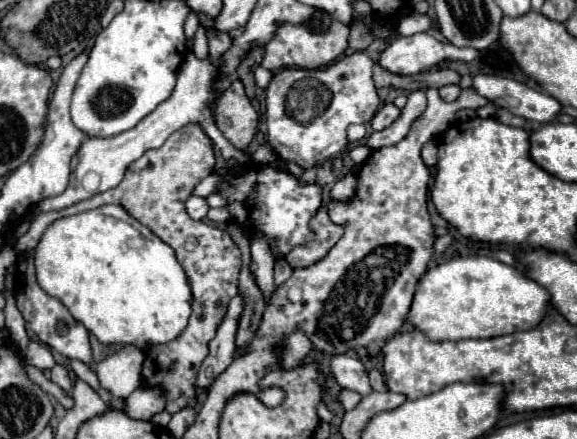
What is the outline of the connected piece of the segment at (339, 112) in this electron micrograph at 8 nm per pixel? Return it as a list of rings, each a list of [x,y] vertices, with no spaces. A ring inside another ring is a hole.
[[[355,51],[351,55],[345,55],[343,59],[337,59],[323,69],[299,69],[299,67],[281,69],[273,77],[273,81],[269,83],[267,93],[265,93],[267,127],[269,127],[267,141],[273,147],[273,151],[281,159],[285,159],[285,161],[293,159],[299,165],[303,165],[305,169],[309,169],[309,167],[321,165],[323,161],[331,159],[341,149],[345,149],[347,147],[347,127],[351,123],[369,123],[381,103],[377,89],[373,85],[373,79],[371,79],[371,69],[373,69],[373,59],[367,57],[363,51]],[[303,77],[321,79],[321,83],[325,83],[333,91],[333,99],[331,99],[329,107],[305,127],[285,115],[285,95],[287,95],[289,87],[297,79],[303,79]]]

